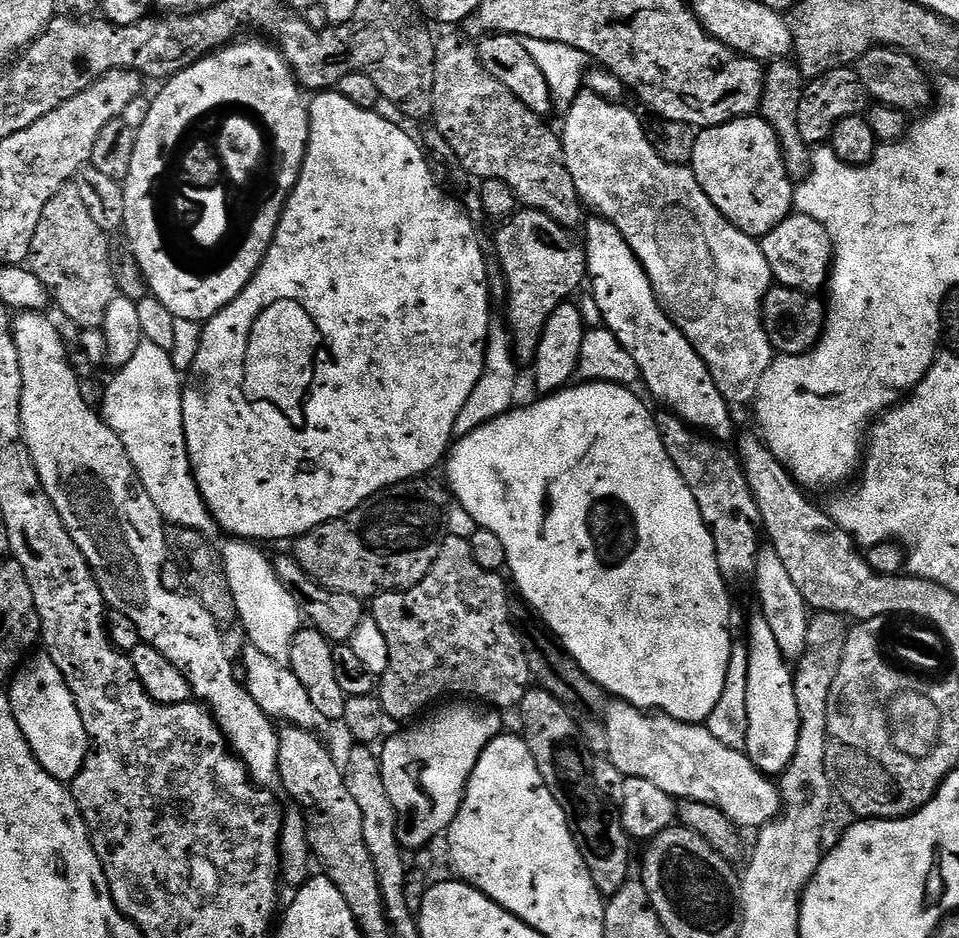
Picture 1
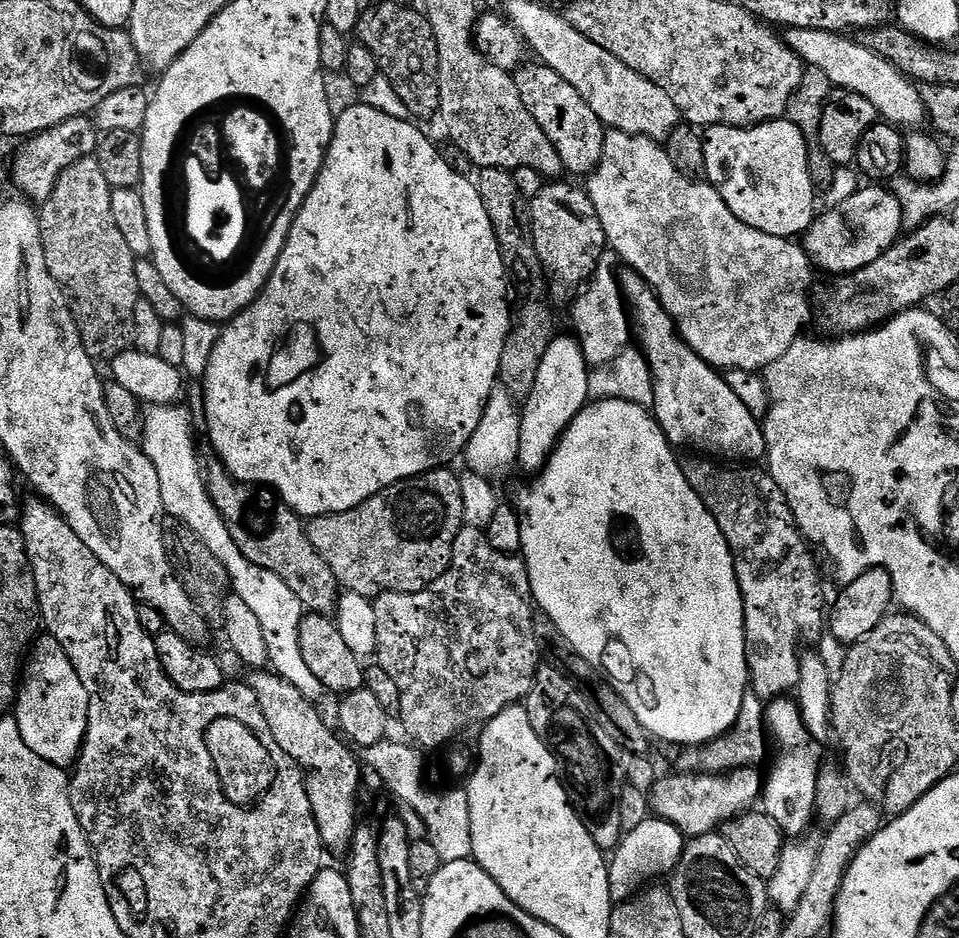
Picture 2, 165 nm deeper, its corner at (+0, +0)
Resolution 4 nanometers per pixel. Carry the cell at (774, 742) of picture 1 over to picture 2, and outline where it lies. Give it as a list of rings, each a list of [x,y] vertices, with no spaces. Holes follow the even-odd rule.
[[[777,698],[767,705],[766,708],[766,732],[770,739],[771,747],[776,747],[776,757],[772,760],[772,769],[766,772],[766,779],[763,781],[762,810],[782,829],[785,837],[800,838],[811,826],[816,816],[816,795],[818,794],[818,778],[820,777],[821,765],[816,764],[816,756],[812,753],[814,741],[802,722],[799,703],[792,698]]]

